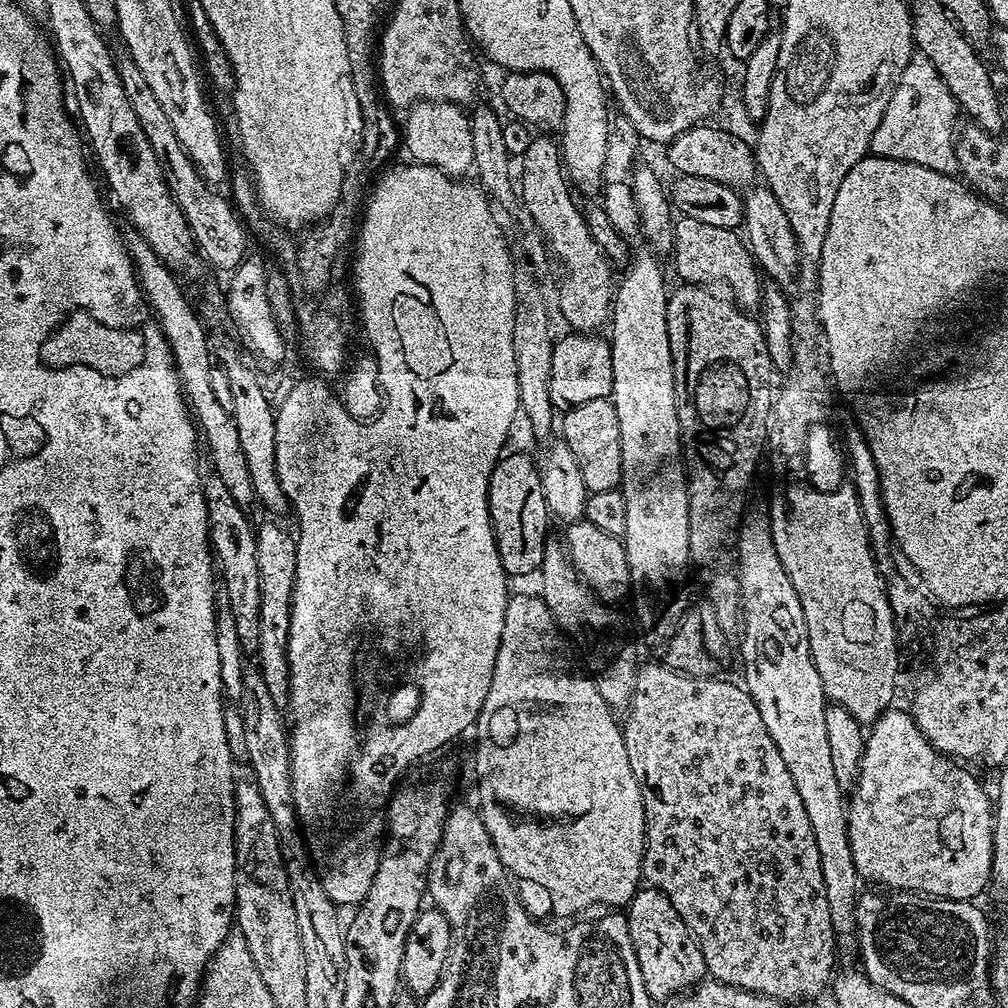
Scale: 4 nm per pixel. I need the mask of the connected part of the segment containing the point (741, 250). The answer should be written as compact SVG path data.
M681 215L675 221L675 244L670 253L670 260L683 283L701 286L709 282L713 285L725 284L732 291L731 299L739 307L745 310L759 309L762 273L739 231L709 226L708 223Z

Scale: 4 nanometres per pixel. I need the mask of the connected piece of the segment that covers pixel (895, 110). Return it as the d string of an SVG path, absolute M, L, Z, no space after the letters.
M913 55L902 74L900 85L886 106L886 114L882 114L882 122L878 122L878 130L874 130L871 155L914 162L939 172L955 173L958 168L954 139L958 132L956 116L956 97L950 94L930 58Z

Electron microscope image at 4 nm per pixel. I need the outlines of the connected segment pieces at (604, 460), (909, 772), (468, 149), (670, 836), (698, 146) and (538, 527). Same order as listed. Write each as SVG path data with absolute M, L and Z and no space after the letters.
M594 398L581 408L570 408L563 413L564 421L559 421L562 439L574 450L578 466L582 470L582 482L586 482L589 493L619 489L622 478L622 434L618 430L616 407L608 398Z
M889 708L870 725L858 782L846 804L854 866L865 881L873 880L873 885L888 890L975 901L992 878L993 801L963 763L945 756L924 737L911 711L899 712L898 708Z
M421 100L407 109L408 121L402 124L402 148L409 152L418 164L432 166L453 178L463 177L463 172L473 171L474 146L469 113L459 104L447 104L441 100Z
M663 662L657 664L641 663L636 669L636 685L632 701L628 704L626 715L623 717L624 741L626 742L626 755L630 757L630 770L634 770L634 778L638 778L638 790L642 790L642 802L646 814L646 834L644 835L644 875L643 879L651 887L658 889L670 902L674 902L674 910L686 922L686 926L692 931L697 946L702 950L704 961L708 967L707 975L721 984L733 984L735 988L744 988L748 992L757 992L763 996L769 996L775 1000L791 1002L791 1000L808 1000L816 996L820 991L829 987L834 973L837 971L836 952L838 953L838 941L836 931L830 918L830 902L826 900L826 882L822 880L822 858L818 856L818 842L814 836L814 826L810 824L810 814L806 812L806 806L802 804L802 794L798 794L798 786L794 784L794 778L790 776L790 770L786 768L786 762L782 760L782 754L778 752L778 746L774 744L774 738L770 738L770 730L766 730L766 722L762 722L762 714L758 714L758 706L754 706L754 698L750 698L748 689L739 683L731 684L728 680L720 680L710 676L691 676L681 672L678 668L670 668Z
M697 124L672 141L666 150L666 160L683 177L706 178L735 188L751 185L758 174L753 147L736 138L727 129L703 124Z
M510 452L501 455L490 476L488 509L502 566L509 577L515 578L539 573L544 561L544 547L550 538L550 513L535 459L524 452Z

